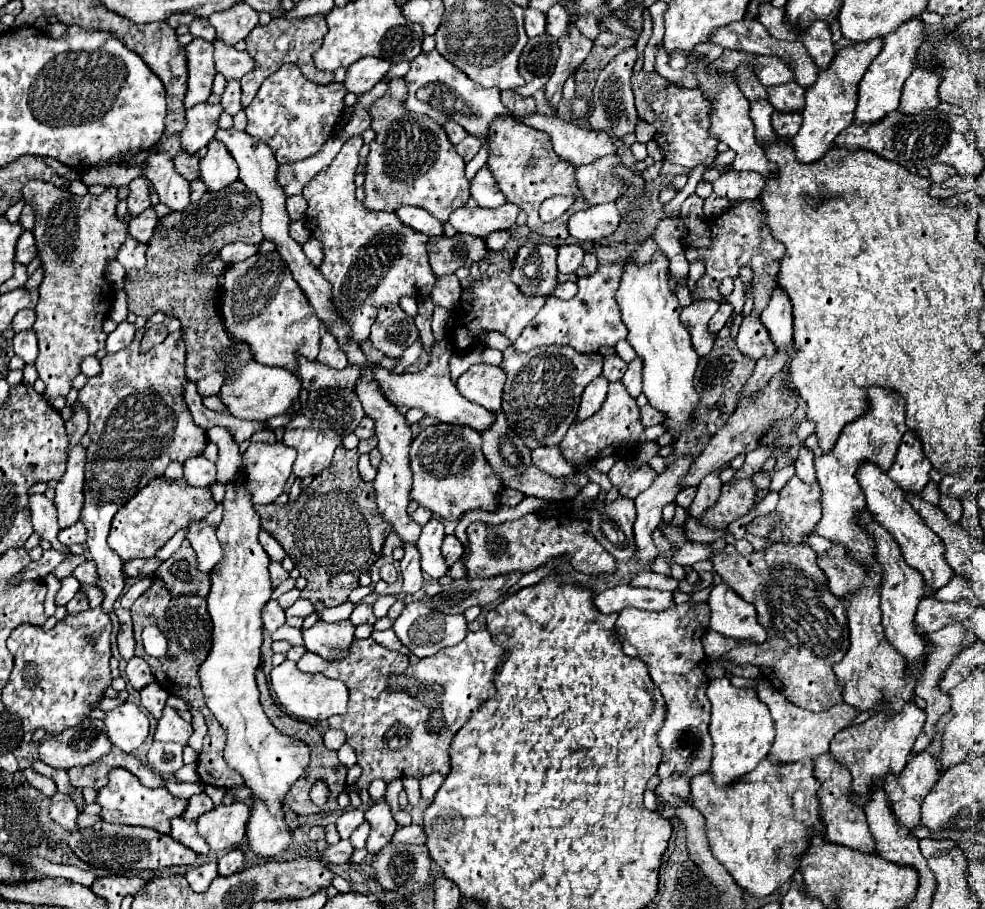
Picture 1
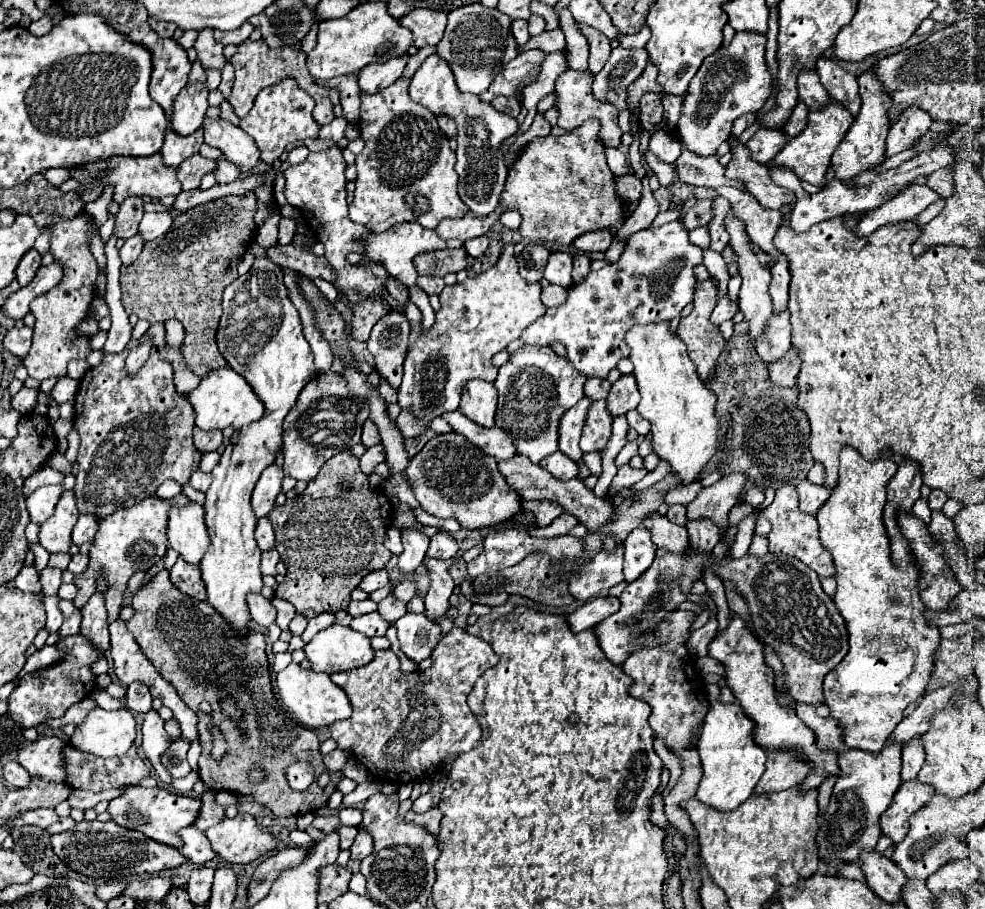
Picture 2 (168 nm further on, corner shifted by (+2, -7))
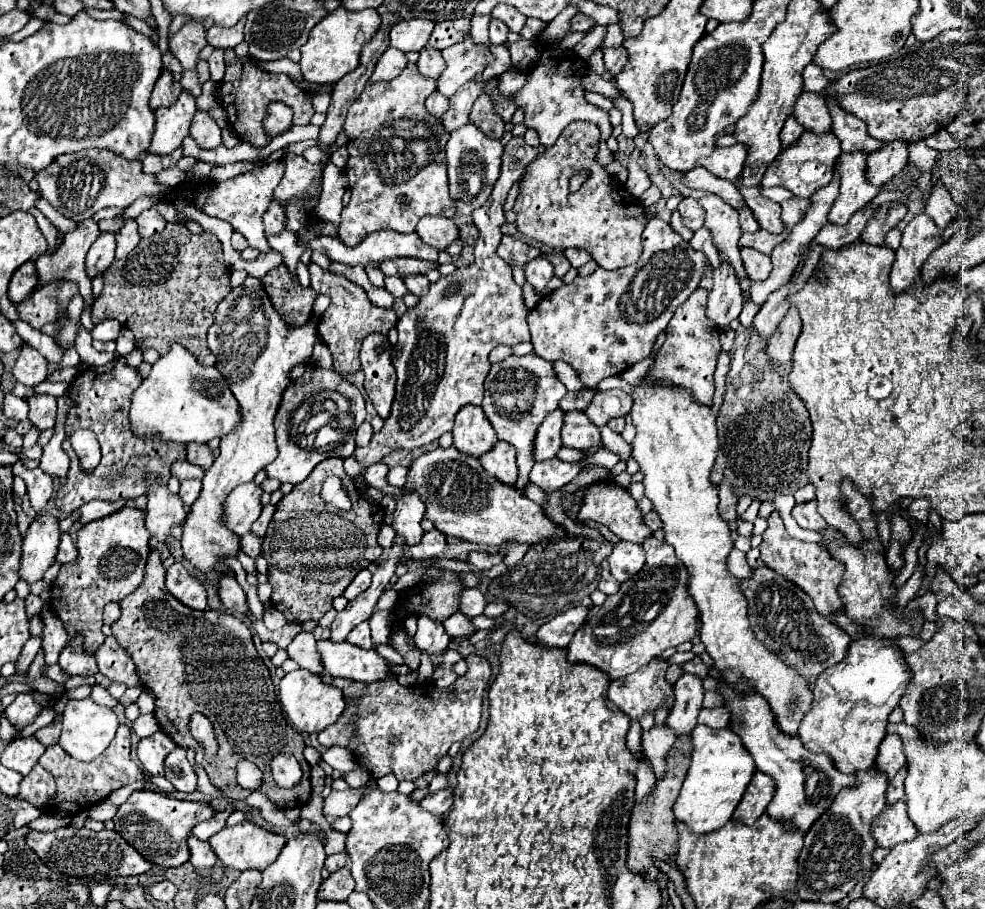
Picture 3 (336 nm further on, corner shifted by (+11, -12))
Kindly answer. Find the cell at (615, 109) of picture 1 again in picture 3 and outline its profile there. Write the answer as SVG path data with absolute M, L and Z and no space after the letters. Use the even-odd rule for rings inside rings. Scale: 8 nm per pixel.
M619 46L619 48L603 48L603 60L605 60L605 68L613 76L617 76L623 70L625 62L627 62L627 50L623 46Z

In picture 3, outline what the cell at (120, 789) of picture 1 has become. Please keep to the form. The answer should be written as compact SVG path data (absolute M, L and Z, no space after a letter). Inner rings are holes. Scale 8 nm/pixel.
M139 790L129 796L125 804L119 806L113 822L115 832L121 834L135 850L149 860L151 864L163 868L177 868L189 860L189 846L187 840L191 830L201 822L215 816L215 810L207 802L183 802L161 792L153 790Z

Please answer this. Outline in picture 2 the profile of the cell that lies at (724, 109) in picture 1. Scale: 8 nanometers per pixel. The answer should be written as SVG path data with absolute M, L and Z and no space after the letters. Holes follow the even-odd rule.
M730 135L728 139L730 147L732 147L732 161L726 167L726 177L730 179L738 179L746 185L746 189L758 197L758 201L762 205L766 205L768 209L780 209L786 203L794 203L794 193L778 187L770 175L768 175L768 167L754 161L750 157L750 149L746 143L742 143L736 135Z

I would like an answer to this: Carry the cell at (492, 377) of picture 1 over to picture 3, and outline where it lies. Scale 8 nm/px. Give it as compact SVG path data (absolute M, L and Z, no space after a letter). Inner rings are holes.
M463 406L451 430L453 446L473 458L481 458L497 444L497 434L485 418L481 406Z

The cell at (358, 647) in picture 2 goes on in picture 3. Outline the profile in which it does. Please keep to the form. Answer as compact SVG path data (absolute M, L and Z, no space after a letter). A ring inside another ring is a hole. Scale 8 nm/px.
M327 640L317 642L317 648L327 674L335 678L341 676L355 682L379 682L391 674L389 664L373 648L363 650L349 642L335 644Z

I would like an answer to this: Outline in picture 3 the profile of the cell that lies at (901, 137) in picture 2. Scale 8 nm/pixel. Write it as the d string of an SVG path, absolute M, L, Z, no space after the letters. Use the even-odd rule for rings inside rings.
M887 142L885 148L873 152L867 156L867 168L865 168L865 176L873 186L883 186L889 178L897 176L901 172L901 168L907 162L907 142Z

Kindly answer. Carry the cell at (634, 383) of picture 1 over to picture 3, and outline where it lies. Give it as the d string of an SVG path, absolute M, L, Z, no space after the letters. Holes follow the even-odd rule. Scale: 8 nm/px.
M599 390L599 392L595 392L585 414L589 416L589 420L595 426L603 426L603 424L607 424L609 418L625 416L631 410L631 406L633 406L631 394L627 394L623 390L607 390L607 392Z

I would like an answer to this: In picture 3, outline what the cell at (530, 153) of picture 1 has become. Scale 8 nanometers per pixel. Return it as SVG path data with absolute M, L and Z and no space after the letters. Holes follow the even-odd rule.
M571 122L557 144L537 156L521 184L515 202L517 230L549 248L581 248L591 254L597 266L617 270L639 260L643 252L641 234L645 228L645 208L631 196L619 180L611 178L595 160L599 146L599 130L591 122ZM589 168L589 180L577 190L569 190L569 178L575 170Z

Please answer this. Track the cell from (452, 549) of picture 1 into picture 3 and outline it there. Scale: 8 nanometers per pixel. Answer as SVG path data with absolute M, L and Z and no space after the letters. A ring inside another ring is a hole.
M437 528L423 534L421 542L411 548L411 556L417 560L431 560L439 558L445 548L445 534L441 534Z

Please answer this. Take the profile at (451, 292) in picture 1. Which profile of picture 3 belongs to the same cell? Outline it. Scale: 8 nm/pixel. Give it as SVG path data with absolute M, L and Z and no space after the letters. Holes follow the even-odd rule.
M417 274L417 276L405 276L403 278L407 290L415 296L425 296L427 290L429 290L429 280L425 274Z

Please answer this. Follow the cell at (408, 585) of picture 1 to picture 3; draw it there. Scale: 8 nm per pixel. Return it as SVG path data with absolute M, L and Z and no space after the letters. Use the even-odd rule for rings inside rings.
M403 488L401 496L397 498L397 508L393 512L393 518L395 518L393 528L395 528L395 532L405 536L405 540L407 540L405 552L421 540L423 514L425 514L425 504L421 502L419 494L415 490L411 492L411 490Z

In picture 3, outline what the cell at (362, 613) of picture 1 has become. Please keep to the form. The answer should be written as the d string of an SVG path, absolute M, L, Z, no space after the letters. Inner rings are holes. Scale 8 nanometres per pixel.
M361 622L359 626L355 626L355 630L349 632L347 642L361 648L371 648L373 644L371 644L371 634L369 634L369 622Z

